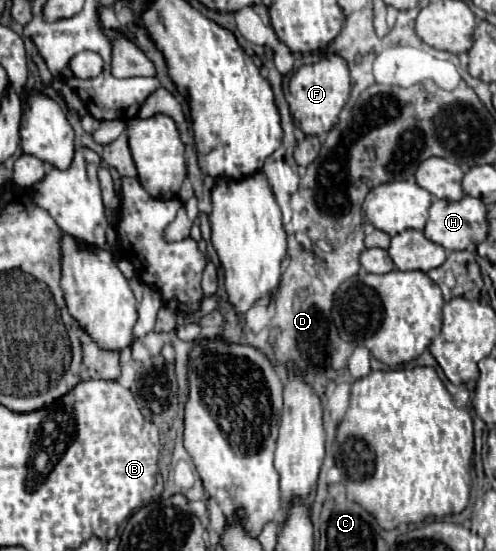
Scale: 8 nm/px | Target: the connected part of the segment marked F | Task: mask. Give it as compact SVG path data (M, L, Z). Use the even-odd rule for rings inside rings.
M337 53L323 55L317 63L311 55L297 55L295 69L289 75L289 107L293 113L295 125L305 135L323 135L327 133L339 117L339 111L349 99L351 91L351 75L347 61Z

